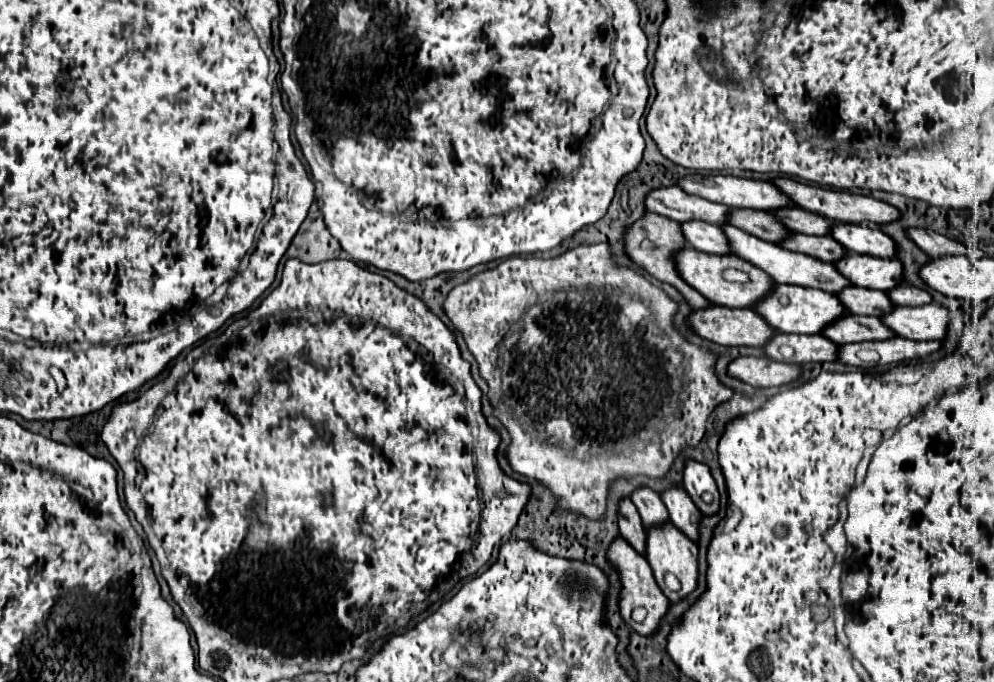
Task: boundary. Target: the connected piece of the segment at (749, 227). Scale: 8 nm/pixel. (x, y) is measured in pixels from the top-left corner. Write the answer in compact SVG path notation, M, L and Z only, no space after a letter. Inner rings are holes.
M734 209L730 213L730 223L754 237L760 237L770 243L778 243L786 237L786 229L782 223L774 219L772 213L762 213L758 209Z

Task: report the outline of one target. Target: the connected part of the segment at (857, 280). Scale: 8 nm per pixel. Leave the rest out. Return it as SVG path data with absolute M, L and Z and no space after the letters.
M846 253L842 261L834 261L834 267L858 287L886 291L902 283L902 263L898 259L876 259L870 255Z

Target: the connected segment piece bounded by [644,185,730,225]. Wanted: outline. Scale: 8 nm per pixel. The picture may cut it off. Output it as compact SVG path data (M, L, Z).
M662 187L648 191L644 205L648 211L660 213L672 221L690 221L690 219L702 219L714 225L724 225L726 215L730 207L718 205L712 201L706 201L696 195L684 193L680 187Z

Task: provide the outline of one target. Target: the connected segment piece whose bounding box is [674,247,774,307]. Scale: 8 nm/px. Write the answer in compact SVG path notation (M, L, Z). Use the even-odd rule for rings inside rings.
M682 247L680 251L674 253L674 265L680 277L684 277L684 281L688 285L692 285L698 293L702 293L708 301L712 301L714 305L724 305L724 307L752 307L756 301L760 301L774 285L774 281L758 267L754 267L752 263L734 257L734 255L714 255L714 253L702 253L696 251L692 247ZM734 267L740 269L744 273L748 273L748 281L746 283L730 283L722 277L722 271Z

